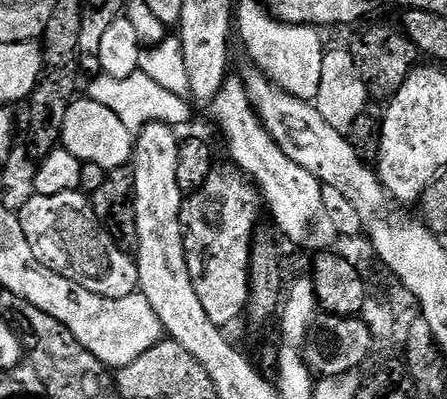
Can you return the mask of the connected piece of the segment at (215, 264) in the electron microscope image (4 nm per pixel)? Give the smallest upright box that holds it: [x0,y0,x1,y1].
[179,169,265,329]

